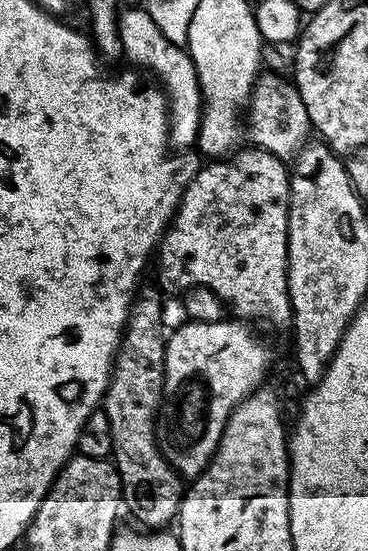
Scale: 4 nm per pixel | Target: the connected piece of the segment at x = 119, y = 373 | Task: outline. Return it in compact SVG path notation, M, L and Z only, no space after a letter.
M143 286L133 299L102 404L102 410L110 421L110 459L119 474L125 510L129 510L137 522L135 524L145 530L169 526L168 523L171 520L173 522L179 512L184 492L183 480L169 466L158 442L158 414L163 404L167 336L162 297L156 288Z

